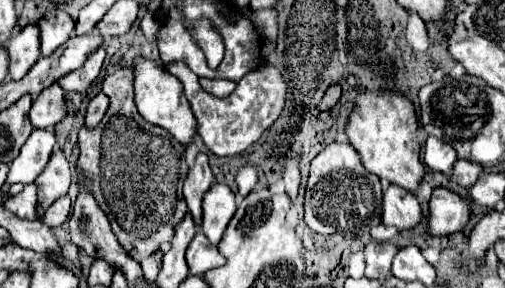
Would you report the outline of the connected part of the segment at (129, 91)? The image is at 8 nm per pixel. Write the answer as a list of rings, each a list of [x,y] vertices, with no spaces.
[[[126,64],[114,74],[106,76],[102,90],[110,98],[110,108],[96,128],[90,130],[82,126],[80,130],[78,176],[80,172],[86,172],[92,178],[92,194],[98,200],[98,206],[106,210],[120,244],[130,250],[130,256],[136,262],[140,262],[158,252],[164,242],[172,240],[174,228],[188,212],[182,198],[182,184],[186,178],[184,154],[180,152],[180,144],[168,132],[160,128],[138,128],[140,114],[134,104],[132,64]]]

